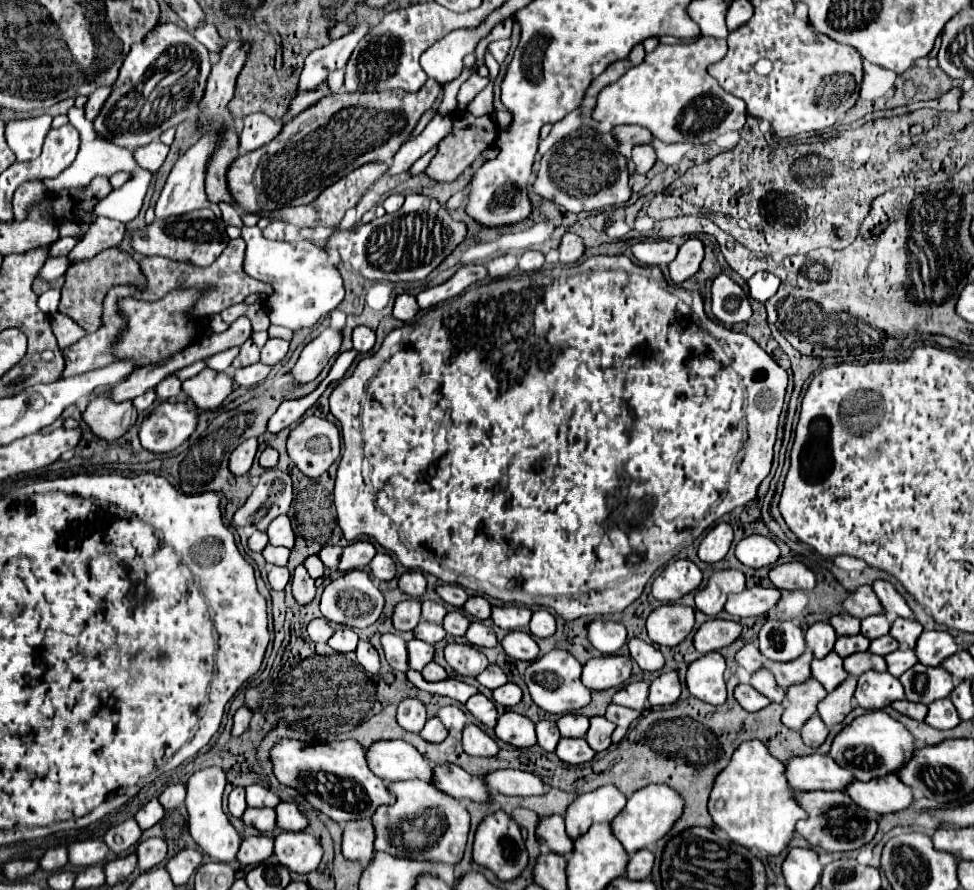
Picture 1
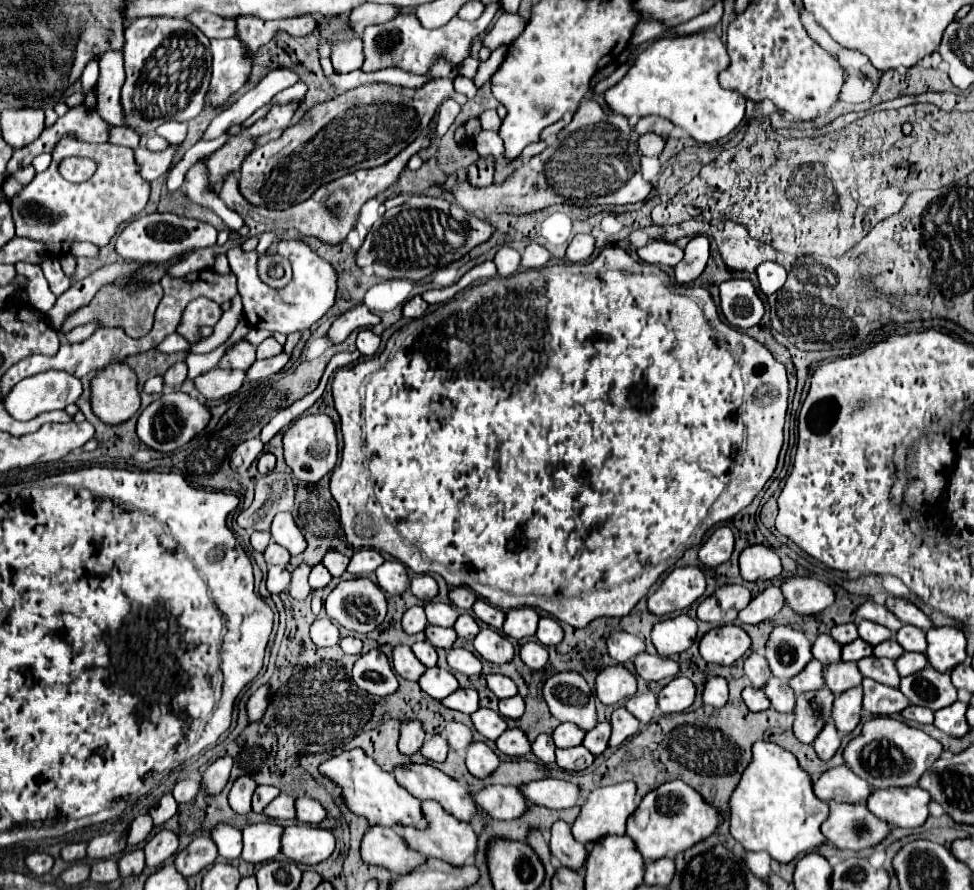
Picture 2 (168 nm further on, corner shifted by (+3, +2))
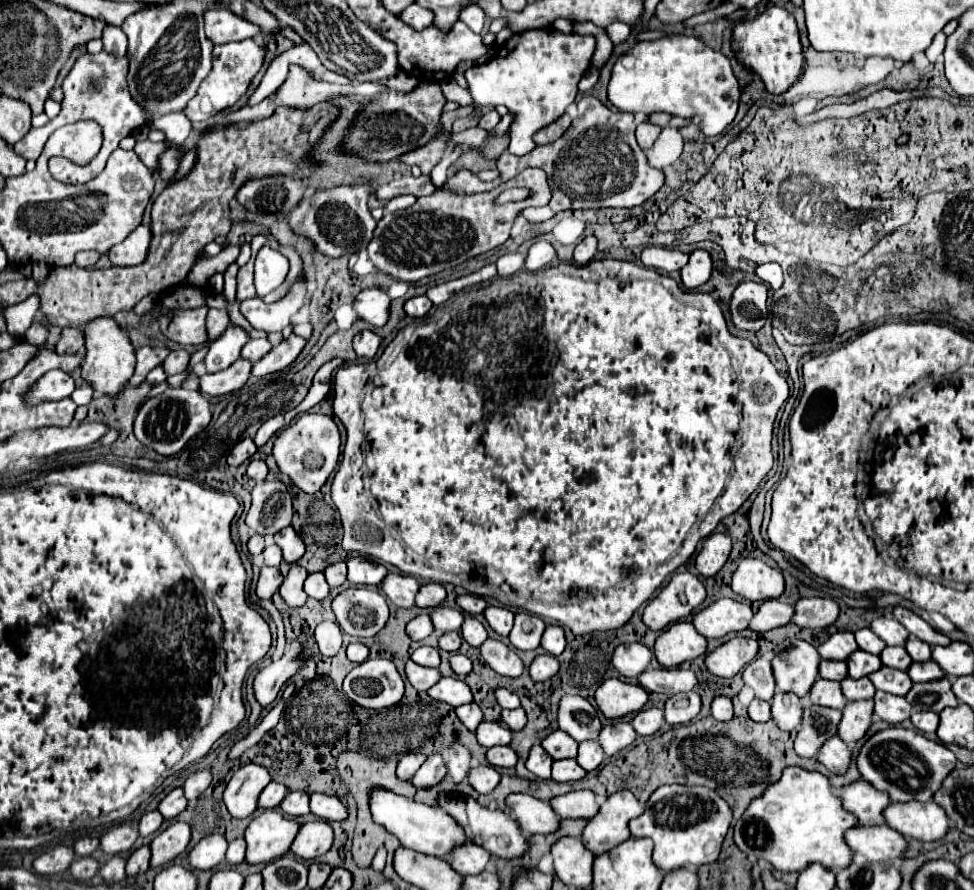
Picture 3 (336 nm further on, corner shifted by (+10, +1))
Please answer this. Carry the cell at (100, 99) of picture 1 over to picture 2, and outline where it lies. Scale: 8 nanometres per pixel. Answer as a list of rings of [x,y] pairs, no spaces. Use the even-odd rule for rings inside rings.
[[[107,52],[99,60],[99,80],[95,88],[97,110],[105,122],[123,126],[123,112],[119,104],[119,92],[125,82],[123,72],[123,52]]]

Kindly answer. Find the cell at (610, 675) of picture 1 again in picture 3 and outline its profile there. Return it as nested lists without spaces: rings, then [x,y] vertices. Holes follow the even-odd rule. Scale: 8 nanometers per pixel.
[[[608,679],[596,689],[596,703],[606,719],[624,719],[626,715],[642,711],[648,703],[648,693],[640,685]]]

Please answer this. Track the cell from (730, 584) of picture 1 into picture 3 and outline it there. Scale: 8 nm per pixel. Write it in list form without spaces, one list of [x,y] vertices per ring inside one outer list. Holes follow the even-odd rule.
[[[718,599],[710,607],[702,609],[694,617],[694,627],[706,639],[722,639],[728,633],[740,633],[748,629],[754,611],[748,603],[734,599]]]

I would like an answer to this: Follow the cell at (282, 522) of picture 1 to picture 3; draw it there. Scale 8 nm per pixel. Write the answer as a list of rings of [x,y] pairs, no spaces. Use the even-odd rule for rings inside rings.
[[[292,527],[282,529],[282,531],[274,537],[274,541],[276,541],[276,545],[282,549],[286,563],[296,563],[296,561],[306,553],[306,547],[304,547],[302,539],[296,535],[296,531],[294,531]]]

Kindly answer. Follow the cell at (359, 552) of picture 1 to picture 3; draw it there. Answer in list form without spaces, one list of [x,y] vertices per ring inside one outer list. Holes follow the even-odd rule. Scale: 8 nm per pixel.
[[[350,557],[348,561],[348,581],[354,585],[374,585],[380,587],[386,579],[388,569],[382,563],[374,563],[366,557]]]

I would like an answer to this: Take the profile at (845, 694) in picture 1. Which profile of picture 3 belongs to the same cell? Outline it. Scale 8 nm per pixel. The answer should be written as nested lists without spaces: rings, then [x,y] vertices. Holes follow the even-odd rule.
[[[850,701],[844,707],[838,737],[850,745],[858,743],[872,725],[872,701]]]

